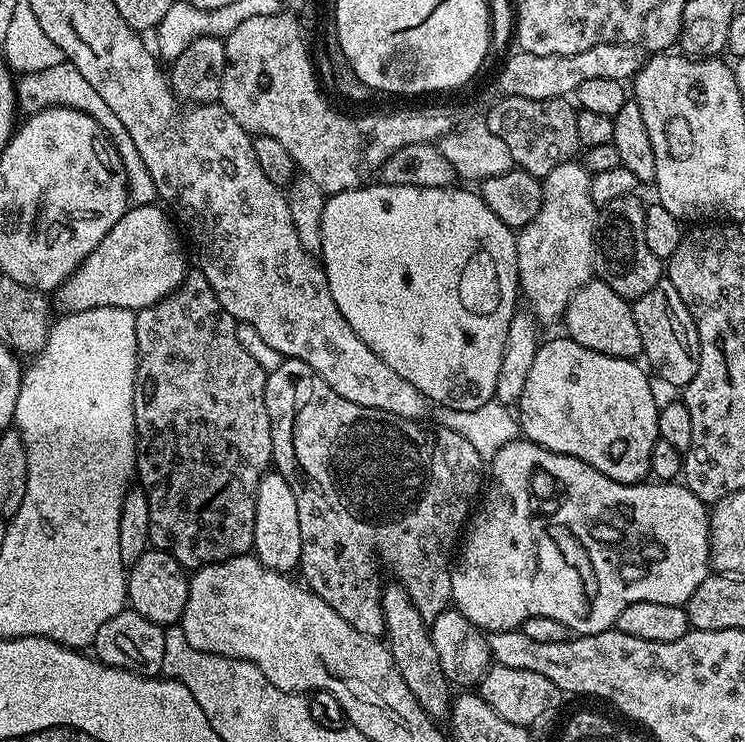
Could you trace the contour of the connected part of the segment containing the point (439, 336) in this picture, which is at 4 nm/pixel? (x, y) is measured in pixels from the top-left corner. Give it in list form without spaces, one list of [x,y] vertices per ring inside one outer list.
[[[379,182],[367,186],[351,188],[345,192],[331,193],[324,201],[322,210],[322,246],[318,256],[326,274],[326,282],[330,286],[330,294],[334,294],[334,306],[342,310],[342,318],[350,322],[350,330],[394,370],[401,378],[406,378],[414,390],[418,390],[433,405],[450,407],[458,411],[477,410],[483,403],[494,400],[498,386],[498,370],[502,366],[502,354],[506,346],[506,334],[510,330],[510,322],[518,310],[516,296],[521,295],[518,278],[518,258],[516,257],[517,233],[486,206],[486,202],[475,191],[467,192],[464,186],[451,188],[419,188],[418,186],[390,186]]]

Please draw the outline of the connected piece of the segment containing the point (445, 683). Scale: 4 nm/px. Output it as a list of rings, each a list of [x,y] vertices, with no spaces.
[[[399,582],[391,583],[385,583],[380,593],[388,649],[402,678],[406,678],[406,686],[410,686],[410,694],[418,698],[418,706],[422,706],[422,710],[431,720],[443,721],[443,716],[445,719],[451,713],[454,688],[446,674],[442,674],[442,662],[438,662],[438,650],[434,650],[429,621],[424,620],[422,614],[418,614],[408,591]]]

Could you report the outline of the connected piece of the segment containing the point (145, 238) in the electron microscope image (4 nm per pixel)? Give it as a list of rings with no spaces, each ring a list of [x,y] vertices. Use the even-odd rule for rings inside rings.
[[[152,204],[129,207],[74,274],[54,290],[55,307],[64,314],[98,306],[139,310],[169,296],[184,280],[190,265],[184,261],[177,225],[160,208]]]

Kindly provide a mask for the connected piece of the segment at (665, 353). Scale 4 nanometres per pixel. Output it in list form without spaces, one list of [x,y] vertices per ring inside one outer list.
[[[662,278],[637,298],[632,304],[632,313],[634,322],[638,322],[638,334],[642,334],[642,356],[648,359],[647,367],[653,373],[656,371],[666,383],[673,384],[676,390],[683,389],[692,381],[694,374],[698,374],[700,343],[696,319],[690,314],[686,302],[678,298],[678,290],[674,290],[667,278]]]

